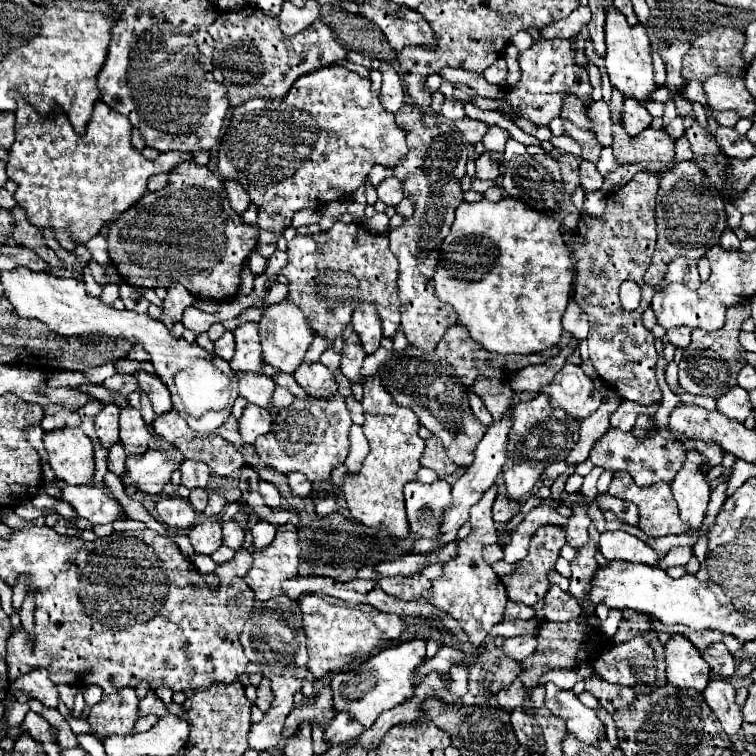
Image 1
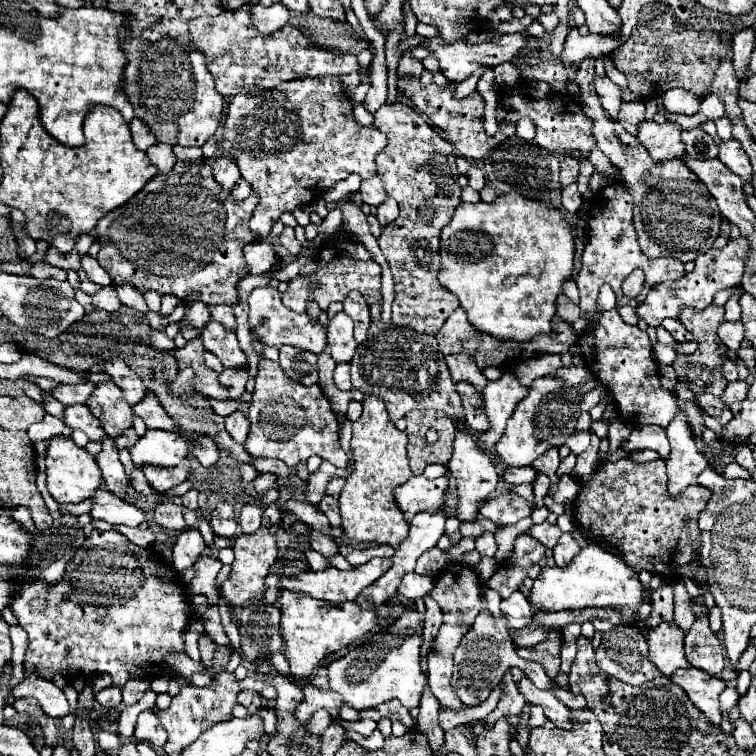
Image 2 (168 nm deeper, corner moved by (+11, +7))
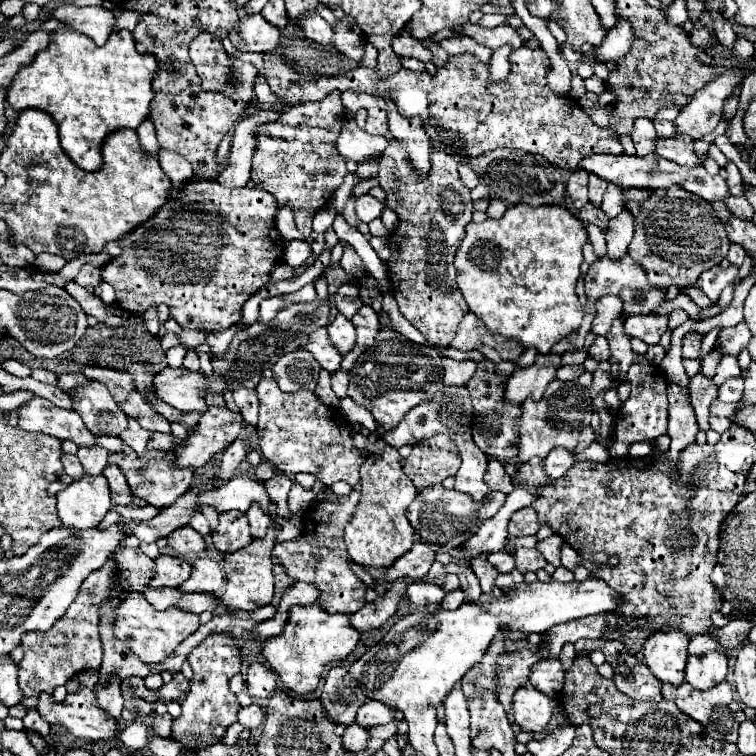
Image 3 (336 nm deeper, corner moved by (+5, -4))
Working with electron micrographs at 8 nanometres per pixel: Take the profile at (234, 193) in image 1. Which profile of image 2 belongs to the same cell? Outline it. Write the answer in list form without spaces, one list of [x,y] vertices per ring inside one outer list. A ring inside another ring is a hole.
[[[219,155],[213,163],[213,177],[219,185],[223,185],[225,189],[231,191],[239,179],[239,169],[237,169],[237,163],[233,161],[233,157]]]

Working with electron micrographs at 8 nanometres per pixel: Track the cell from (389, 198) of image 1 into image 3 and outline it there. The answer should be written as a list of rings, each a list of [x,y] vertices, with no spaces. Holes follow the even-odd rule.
[[[365,194],[361,198],[357,198],[355,202],[355,210],[357,210],[357,216],[361,222],[371,222],[375,218],[381,216],[381,210],[383,210],[383,202],[379,202],[375,196],[371,194]]]

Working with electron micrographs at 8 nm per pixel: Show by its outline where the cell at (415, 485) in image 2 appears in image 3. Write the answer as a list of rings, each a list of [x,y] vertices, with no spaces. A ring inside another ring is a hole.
[[[441,484],[439,486],[429,486],[423,488],[415,500],[411,502],[411,506],[407,508],[407,518],[413,526],[413,530],[417,532],[417,536],[421,538],[421,542],[427,544],[437,544],[445,550],[463,544],[465,540],[469,540],[469,536],[473,536],[479,528],[479,524],[485,518],[491,518],[497,514],[497,510],[505,504],[505,494],[503,492],[491,492],[491,496],[487,496],[487,500],[483,502],[475,502],[469,500],[467,494],[457,492],[457,490],[447,490]]]

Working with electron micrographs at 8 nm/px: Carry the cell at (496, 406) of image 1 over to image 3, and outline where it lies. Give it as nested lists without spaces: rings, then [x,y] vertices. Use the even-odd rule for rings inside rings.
[[[443,358],[443,382],[445,386],[465,386],[475,374],[477,362]]]

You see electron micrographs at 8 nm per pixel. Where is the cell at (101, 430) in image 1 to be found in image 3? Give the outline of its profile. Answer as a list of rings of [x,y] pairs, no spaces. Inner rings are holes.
[[[33,398],[19,412],[19,428],[43,432],[59,440],[73,440],[77,446],[95,446],[95,436],[87,430],[75,410],[63,410],[45,398]]]

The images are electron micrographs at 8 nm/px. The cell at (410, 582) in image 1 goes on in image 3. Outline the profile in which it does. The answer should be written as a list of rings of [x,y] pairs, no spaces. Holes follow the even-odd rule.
[[[411,582],[407,586],[407,598],[411,604],[415,606],[433,606],[433,604],[441,604],[445,592],[441,590],[441,586],[437,584],[429,584],[429,582]]]

